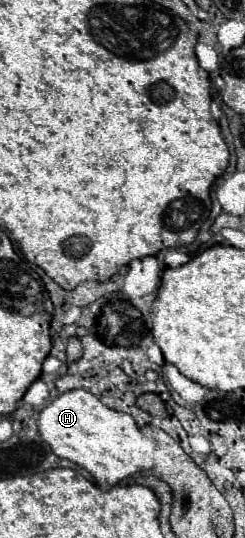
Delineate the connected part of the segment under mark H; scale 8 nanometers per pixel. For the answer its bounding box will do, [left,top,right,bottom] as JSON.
[39,388,157,489]

